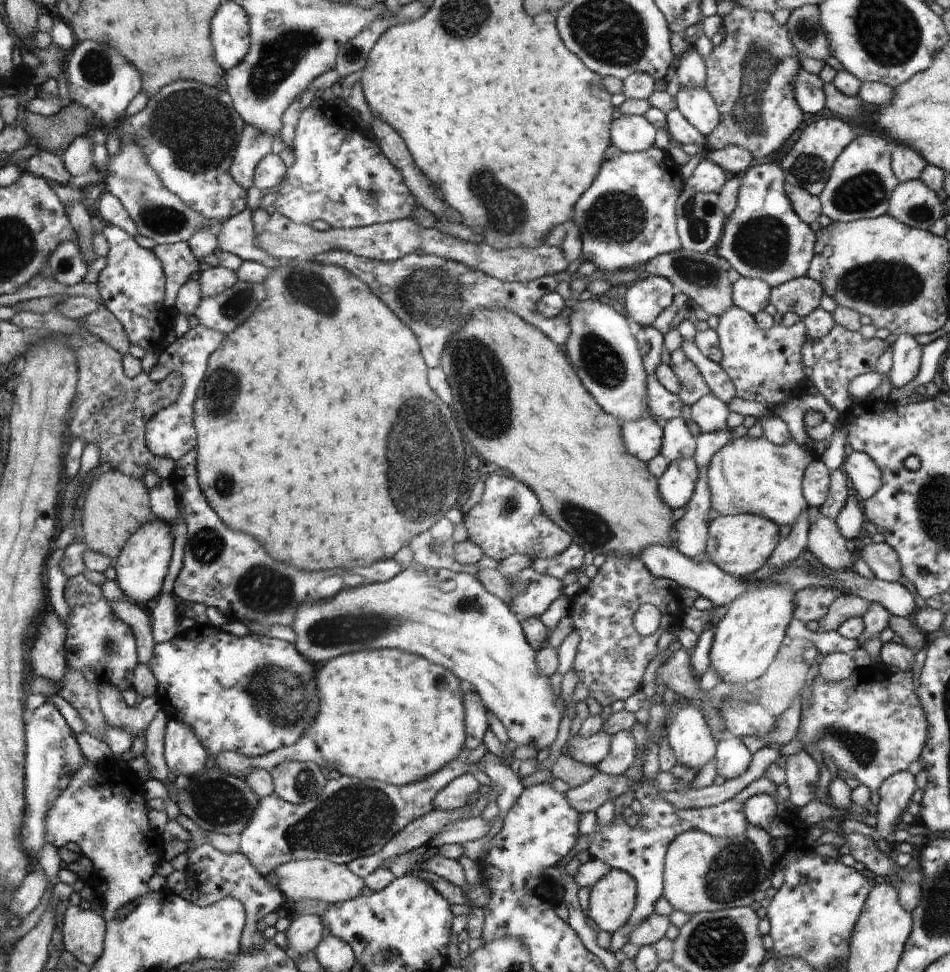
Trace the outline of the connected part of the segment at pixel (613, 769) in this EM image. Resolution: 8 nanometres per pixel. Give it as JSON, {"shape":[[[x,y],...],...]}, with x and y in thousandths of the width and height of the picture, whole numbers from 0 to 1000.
{"shape":[[[664,752],[649,753],[643,757],[642,770],[639,777],[626,786],[627,792],[639,797],[657,796],[669,782],[671,765]]]}

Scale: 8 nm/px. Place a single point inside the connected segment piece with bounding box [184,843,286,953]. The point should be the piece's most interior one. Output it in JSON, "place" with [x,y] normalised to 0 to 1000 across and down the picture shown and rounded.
{"place":[222,900]}

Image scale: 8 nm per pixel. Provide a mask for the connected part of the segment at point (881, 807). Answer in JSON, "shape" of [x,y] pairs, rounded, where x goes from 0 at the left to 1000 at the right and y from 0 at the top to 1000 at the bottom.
{"shape":[[[947,793],[936,798],[923,813],[926,823],[923,828],[923,836],[921,837],[922,843],[919,846],[921,855],[917,861],[925,868],[925,871],[931,868],[931,866],[939,864],[939,857],[948,851],[947,842],[959,826],[960,817],[962,817],[965,812],[964,801],[962,800],[963,798],[957,793]]]}

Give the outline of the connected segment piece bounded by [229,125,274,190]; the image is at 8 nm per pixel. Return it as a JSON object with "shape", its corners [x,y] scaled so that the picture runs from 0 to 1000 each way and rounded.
{"shape":[[[258,129],[256,132],[241,176],[246,187],[257,195],[266,191],[269,170],[276,162],[286,157],[287,144],[285,138],[274,136],[266,130]]]}

